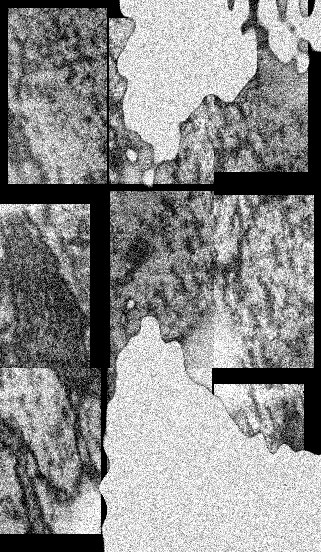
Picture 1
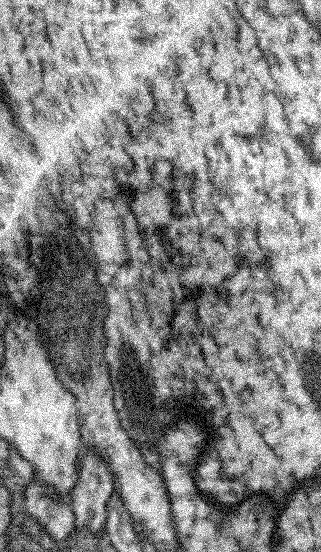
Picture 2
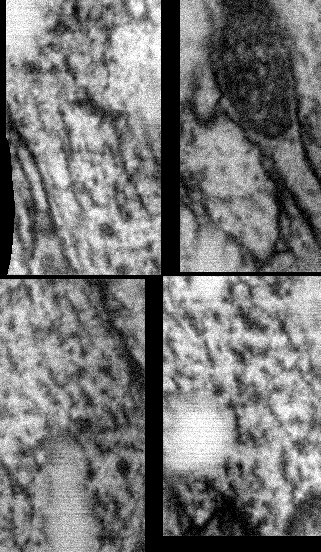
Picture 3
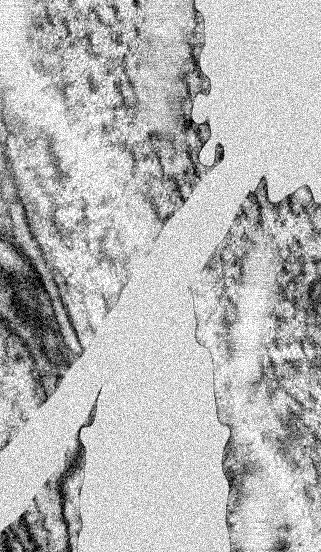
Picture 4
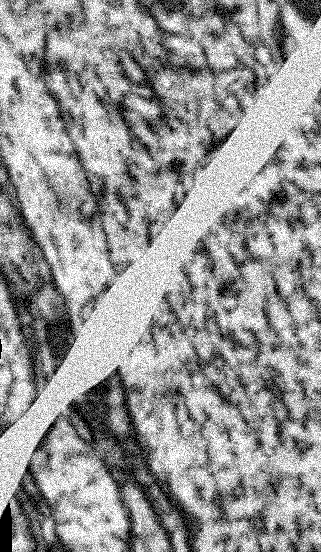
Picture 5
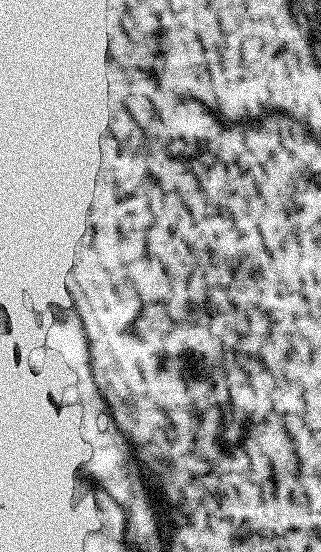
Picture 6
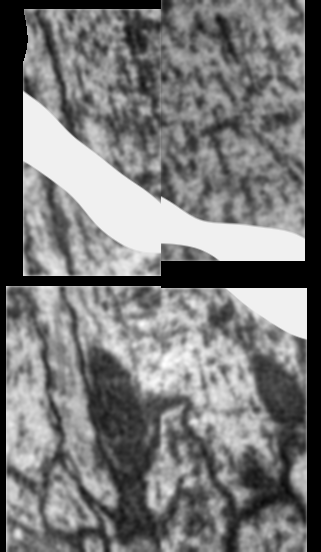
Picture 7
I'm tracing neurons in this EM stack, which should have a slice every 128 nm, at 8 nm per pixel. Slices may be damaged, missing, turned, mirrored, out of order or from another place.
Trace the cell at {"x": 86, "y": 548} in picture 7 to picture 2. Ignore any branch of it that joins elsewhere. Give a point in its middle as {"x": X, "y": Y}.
{"x": 118, "y": 526}

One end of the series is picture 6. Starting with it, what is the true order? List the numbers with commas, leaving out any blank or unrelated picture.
6, 4, 5, 3, 1, 2, 7

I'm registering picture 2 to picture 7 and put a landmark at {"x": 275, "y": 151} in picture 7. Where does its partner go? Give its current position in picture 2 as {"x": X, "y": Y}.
{"x": 284, "y": 175}

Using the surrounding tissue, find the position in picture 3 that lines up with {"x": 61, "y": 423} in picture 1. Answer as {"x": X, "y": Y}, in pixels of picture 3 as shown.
{"x": 245, "y": 168}

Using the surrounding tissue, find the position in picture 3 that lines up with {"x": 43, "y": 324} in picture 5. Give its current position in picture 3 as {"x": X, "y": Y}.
{"x": 231, "y": 44}

